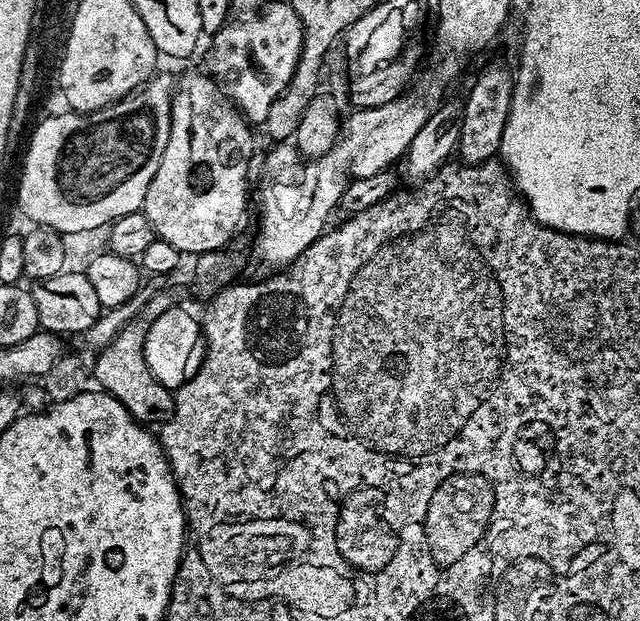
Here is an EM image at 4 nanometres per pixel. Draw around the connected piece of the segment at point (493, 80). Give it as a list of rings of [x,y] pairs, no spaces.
[[[488,67],[473,81],[472,88],[468,91],[468,99],[463,100],[464,114],[458,120],[457,148],[461,164],[475,165],[497,158],[502,129],[506,129],[506,121],[510,117],[513,82],[513,72],[504,67]]]

